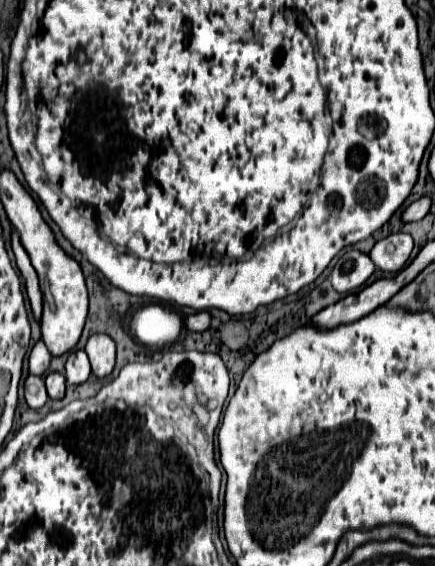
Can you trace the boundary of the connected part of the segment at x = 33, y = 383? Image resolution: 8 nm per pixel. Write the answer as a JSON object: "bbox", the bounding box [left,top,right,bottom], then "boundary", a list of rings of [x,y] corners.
{"bbox":[24,376,48,408],"boundary":[[[28,376],[24,380],[24,398],[30,408],[42,408],[46,404],[48,394],[42,376]]]}

